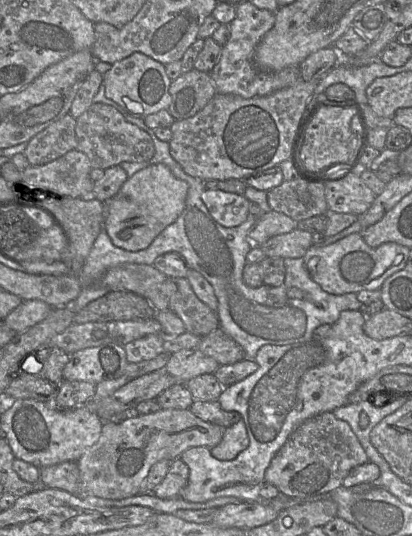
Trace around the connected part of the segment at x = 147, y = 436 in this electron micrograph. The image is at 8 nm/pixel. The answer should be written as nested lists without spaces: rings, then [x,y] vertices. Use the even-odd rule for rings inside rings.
[[[161,409],[155,413],[140,414],[135,418],[121,422],[103,422],[99,440],[85,452],[76,462],[81,480],[85,485],[85,493],[105,499],[120,500],[143,492],[143,482],[151,467],[160,460],[174,460],[192,447],[217,446],[226,428],[203,421],[190,409]]]

